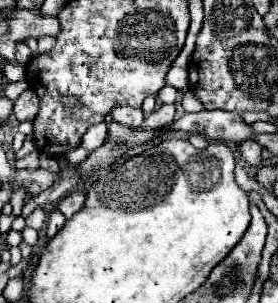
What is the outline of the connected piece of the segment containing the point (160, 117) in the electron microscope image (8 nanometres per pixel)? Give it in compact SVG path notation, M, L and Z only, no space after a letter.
M161 105L149 117L145 117L141 129L159 129L163 125L169 125L173 119L175 119L175 105Z

